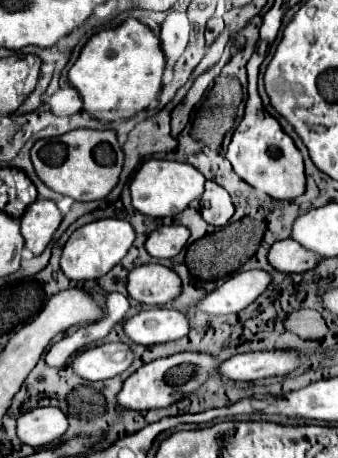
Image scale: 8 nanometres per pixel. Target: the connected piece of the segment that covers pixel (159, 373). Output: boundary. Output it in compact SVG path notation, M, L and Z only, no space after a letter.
M181 352L163 360L149 362L125 380L121 392L117 394L117 406L125 410L151 410L171 406L185 394L195 392L213 372L217 372L217 364L213 362L213 358L209 358L209 354Z

